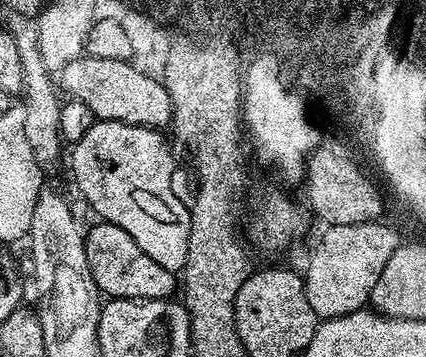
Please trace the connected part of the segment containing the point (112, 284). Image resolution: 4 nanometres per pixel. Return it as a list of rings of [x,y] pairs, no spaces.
[[[97,222],[93,229],[84,233],[85,254],[91,278],[97,283],[98,293],[115,300],[168,300],[178,291],[179,280],[174,272],[159,266],[150,258],[143,246],[114,224]]]

